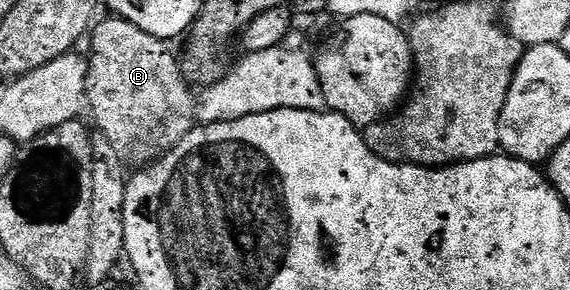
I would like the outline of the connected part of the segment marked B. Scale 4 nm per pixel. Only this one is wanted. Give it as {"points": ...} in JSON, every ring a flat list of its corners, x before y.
{"points":[[108,18,96,25,92,29,91,37,93,36,93,56,91,55,91,63,89,65,89,87,87,89,87,108,88,111,93,111,93,120,97,123,99,131,105,135,104,140,108,147,115,150,115,154,119,154,119,158,123,158,126,164,130,166,148,166,155,163,156,160,166,156,175,146,179,146,179,142,183,142,183,138,187,138,187,134,191,134,193,128,198,127,197,122,197,96,194,89,191,87,190,81,187,79,182,61,172,52,170,45,164,40,155,38,151,34,147,34,147,30,139,30,139,26,135,26,129,20,120,18]]}

